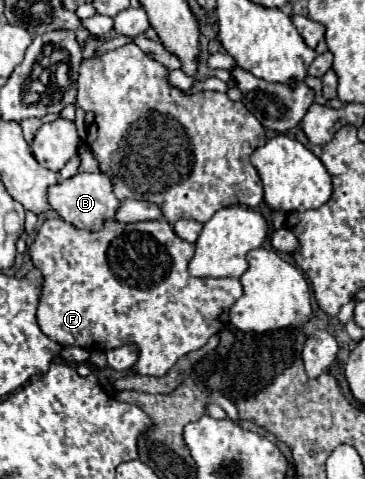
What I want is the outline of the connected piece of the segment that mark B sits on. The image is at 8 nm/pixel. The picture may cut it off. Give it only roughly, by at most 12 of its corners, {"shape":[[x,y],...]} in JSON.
{"shape":[[104,173],[48,187],[66,223],[100,231],[120,209]]}

